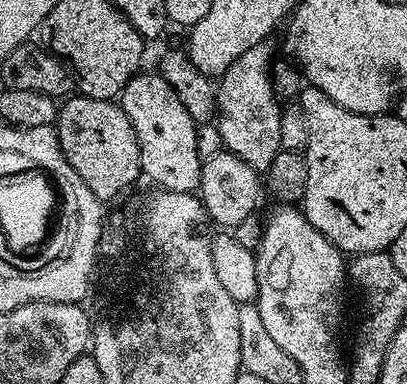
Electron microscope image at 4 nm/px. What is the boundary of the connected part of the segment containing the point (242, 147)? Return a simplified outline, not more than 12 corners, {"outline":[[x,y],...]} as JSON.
{"outline":[[254,45],[219,76],[227,150],[267,172],[280,145],[274,54]]}

